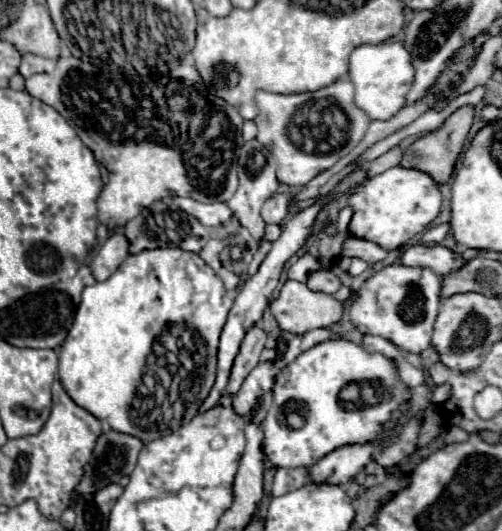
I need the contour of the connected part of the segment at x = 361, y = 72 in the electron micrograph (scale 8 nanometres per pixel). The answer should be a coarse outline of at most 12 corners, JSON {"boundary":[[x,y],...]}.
{"boundary":[[404,43],[350,55],[356,105],[386,121],[406,103],[414,65]]}

